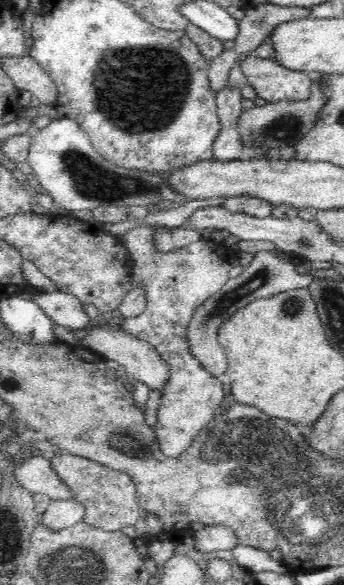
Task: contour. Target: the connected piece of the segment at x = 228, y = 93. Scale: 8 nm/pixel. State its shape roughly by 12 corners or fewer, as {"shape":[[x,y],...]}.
{"shape":[[228,83],[216,96],[221,131],[213,162],[241,161],[240,89]]}

